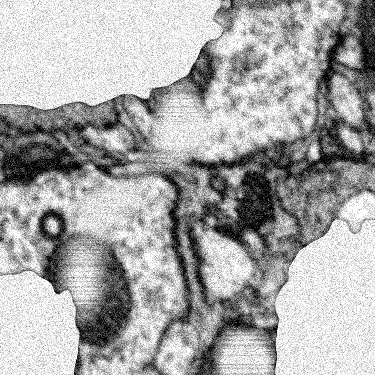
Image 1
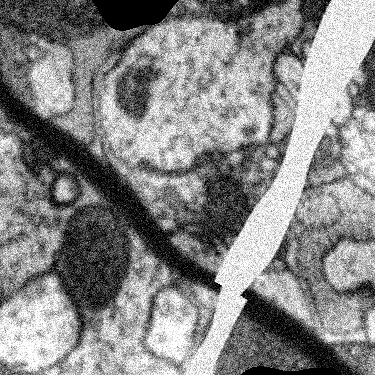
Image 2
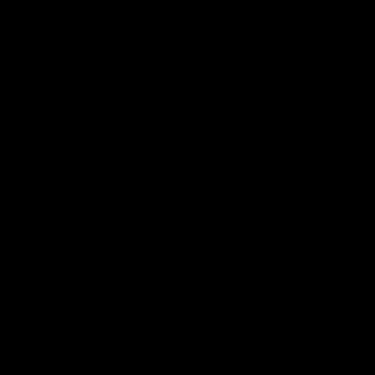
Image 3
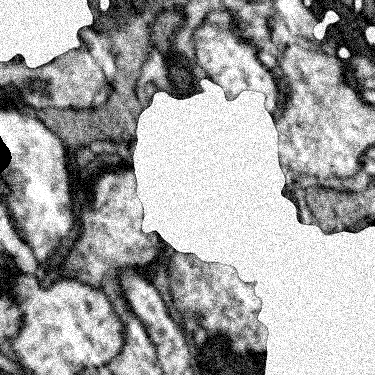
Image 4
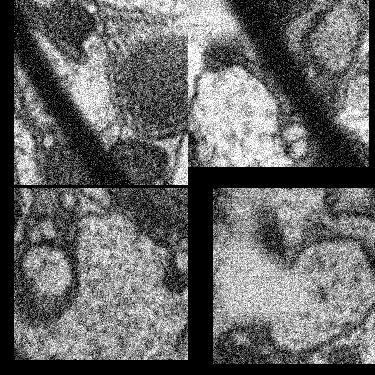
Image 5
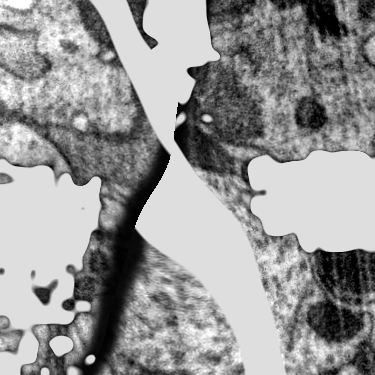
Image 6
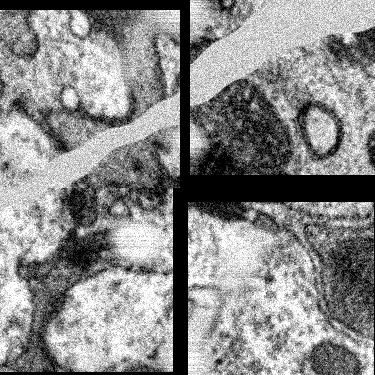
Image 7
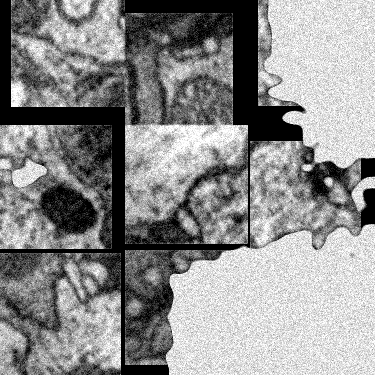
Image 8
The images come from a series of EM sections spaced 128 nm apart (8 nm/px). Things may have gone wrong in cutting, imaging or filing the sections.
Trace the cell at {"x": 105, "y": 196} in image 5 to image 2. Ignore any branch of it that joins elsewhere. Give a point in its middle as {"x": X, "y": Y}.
{"x": 290, "y": 69}

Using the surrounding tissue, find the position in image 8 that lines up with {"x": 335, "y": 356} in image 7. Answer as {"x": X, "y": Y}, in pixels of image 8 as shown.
{"x": 67, "y": 201}

